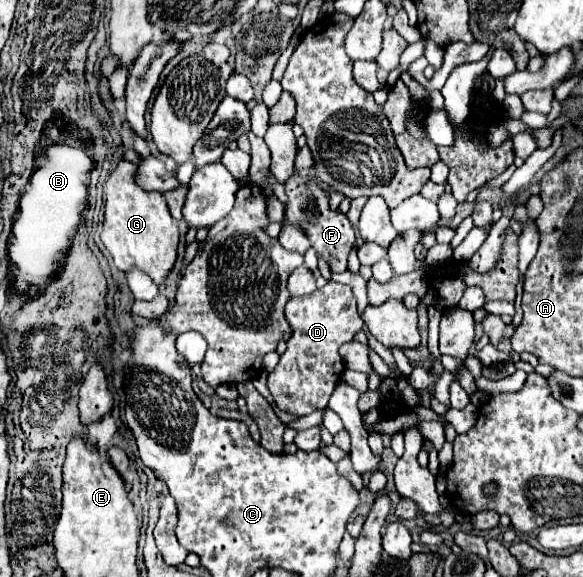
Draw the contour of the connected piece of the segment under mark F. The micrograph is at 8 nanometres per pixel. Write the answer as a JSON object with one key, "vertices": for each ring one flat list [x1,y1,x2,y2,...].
{"vertices":[[296,172,294,176,290,176,286,180,284,186,286,186,288,202,286,202,286,212,284,212,282,224,300,228,306,234,306,238,310,240,310,246,316,250,316,254,328,262,332,272,336,272,336,274,346,272,348,254,354,248,354,240,356,240,356,232,354,232,350,220,346,218,346,214,330,208,328,192,320,186,320,182,314,176,302,176]]}

